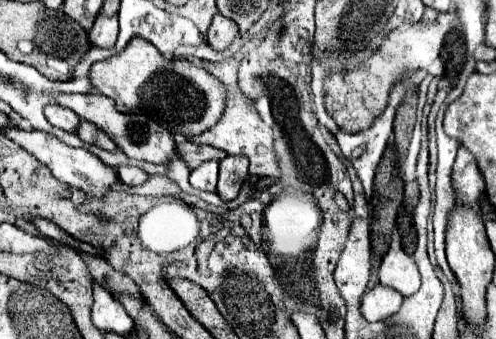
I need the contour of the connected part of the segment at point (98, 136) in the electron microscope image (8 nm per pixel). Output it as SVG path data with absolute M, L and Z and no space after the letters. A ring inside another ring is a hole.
M80 121L76 133L86 143L98 145L100 149L106 149L106 151L118 151L118 145L110 137L106 137L106 133L102 129L98 129L96 125L92 125L90 121Z

